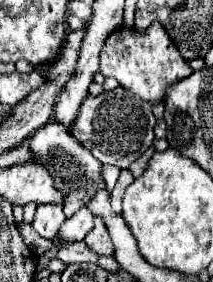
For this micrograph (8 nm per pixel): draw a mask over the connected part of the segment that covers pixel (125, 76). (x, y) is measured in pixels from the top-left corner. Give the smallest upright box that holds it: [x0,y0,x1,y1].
[100,21,192,103]

